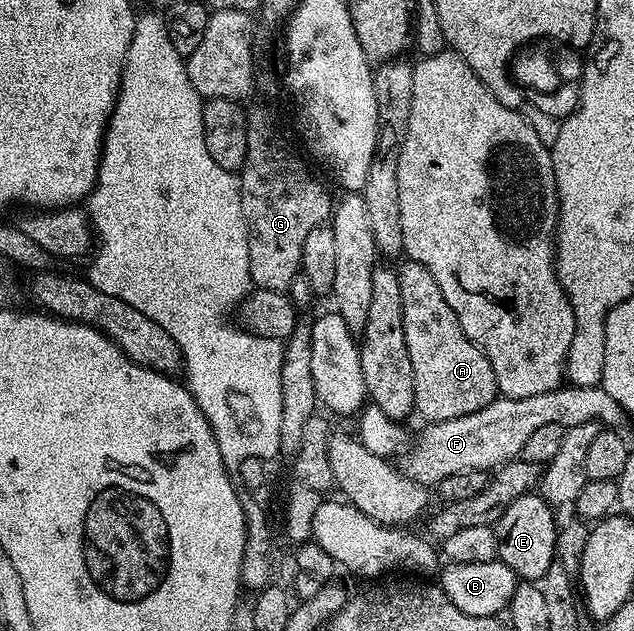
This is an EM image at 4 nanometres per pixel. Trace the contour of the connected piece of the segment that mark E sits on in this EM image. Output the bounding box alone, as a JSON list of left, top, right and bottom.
[496,492,558,583]

